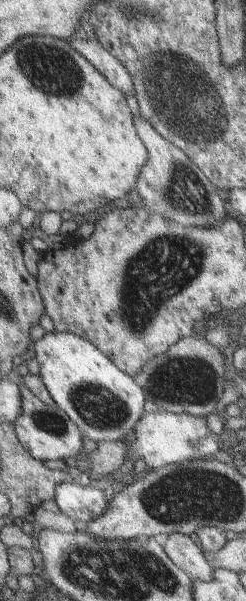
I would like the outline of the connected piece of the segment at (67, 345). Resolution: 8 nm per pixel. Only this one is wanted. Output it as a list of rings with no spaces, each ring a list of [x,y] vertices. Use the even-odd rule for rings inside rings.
[[[55,329],[35,342],[34,353],[56,404],[89,438],[96,442],[123,440],[144,416],[147,400],[136,379],[87,338]]]

